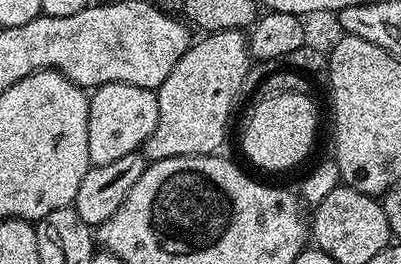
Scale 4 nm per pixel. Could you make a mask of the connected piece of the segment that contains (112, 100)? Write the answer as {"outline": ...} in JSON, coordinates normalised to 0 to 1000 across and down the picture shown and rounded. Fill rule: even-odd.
{"outline":[[[264,314],[219,375],[219,477],[214,527],[224,542],[229,625],[284,617],[304,587],[342,576],[384,496],[394,466],[394,375],[389,352],[364,330],[334,330],[324,314]]]}

